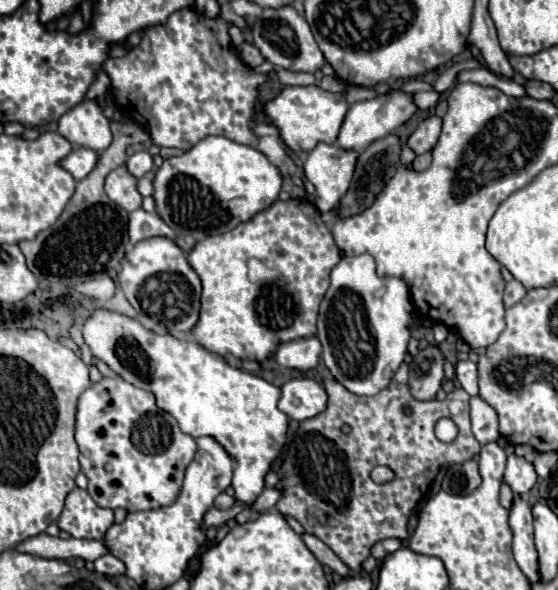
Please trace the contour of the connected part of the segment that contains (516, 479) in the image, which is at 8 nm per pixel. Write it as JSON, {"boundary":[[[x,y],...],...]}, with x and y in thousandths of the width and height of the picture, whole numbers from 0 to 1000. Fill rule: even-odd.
{"boundary":[[[918,753],[907,756],[907,769],[910,769],[910,783],[907,783],[907,800],[903,800],[903,817],[914,820],[914,827],[925,837],[950,834],[964,814],[957,790],[946,780],[939,780],[935,773],[925,773]]]}

